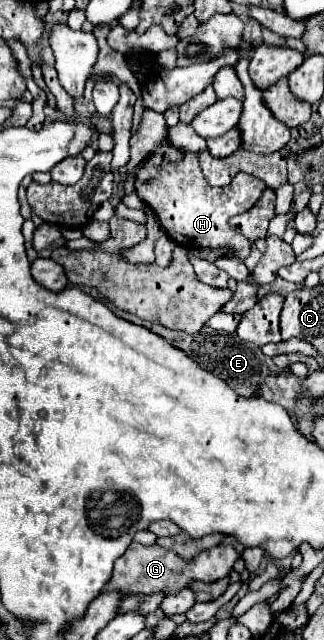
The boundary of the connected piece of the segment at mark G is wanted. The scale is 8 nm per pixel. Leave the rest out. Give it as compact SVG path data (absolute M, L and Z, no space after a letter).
M132 541L130 547L126 549L126 553L116 559L114 573L102 591L118 591L122 595L162 593L164 597L168 597L168 595L176 595L182 589L190 587L194 581L214 583L214 581L226 577L232 571L232 565L236 559L238 559L238 553L232 545L214 545L214 547L198 553L192 561L182 561L182 558L170 549L162 549L158 545L146 547L146 545Z

